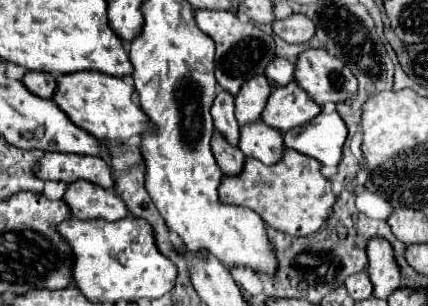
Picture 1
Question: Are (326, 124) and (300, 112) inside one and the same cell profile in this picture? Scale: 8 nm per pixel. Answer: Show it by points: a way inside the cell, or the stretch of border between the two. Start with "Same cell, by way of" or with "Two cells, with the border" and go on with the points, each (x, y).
Two cells, with the border (283, 133), (290, 131), (293, 127), (300, 127), (305, 123), (311, 122), (320, 112)

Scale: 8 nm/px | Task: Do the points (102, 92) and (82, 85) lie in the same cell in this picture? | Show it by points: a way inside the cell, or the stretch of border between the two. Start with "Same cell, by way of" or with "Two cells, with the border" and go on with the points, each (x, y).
Same cell, by way of (93, 83)

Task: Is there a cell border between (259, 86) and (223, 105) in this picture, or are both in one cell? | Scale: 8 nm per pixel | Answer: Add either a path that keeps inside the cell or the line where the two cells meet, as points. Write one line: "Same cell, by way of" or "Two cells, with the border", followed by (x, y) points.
Two cells, with the border (234, 96), (234, 112), (238, 124), (240, 126)

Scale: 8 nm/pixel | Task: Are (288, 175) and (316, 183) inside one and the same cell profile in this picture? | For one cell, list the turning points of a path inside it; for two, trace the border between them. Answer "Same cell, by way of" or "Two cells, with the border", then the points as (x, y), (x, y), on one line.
Same cell, by way of (301, 181)

